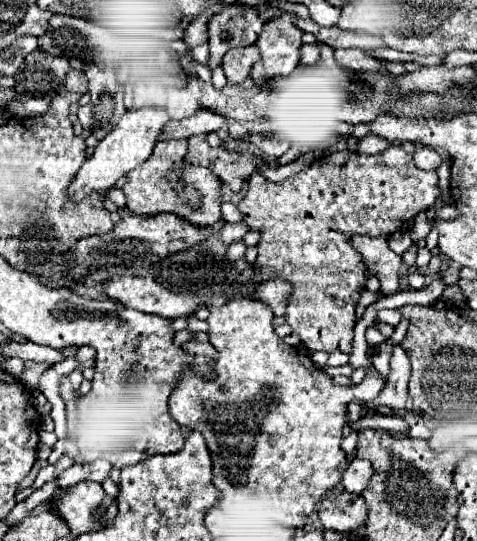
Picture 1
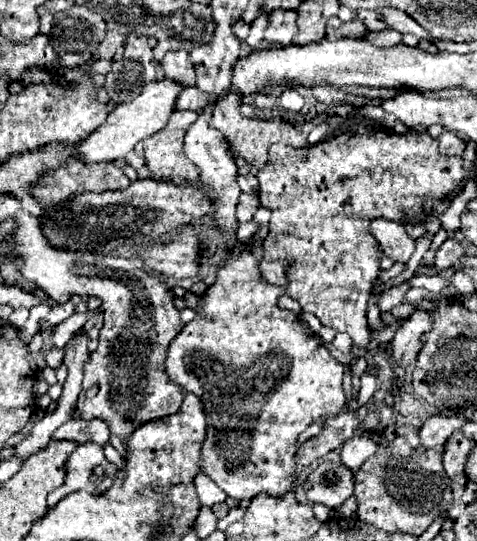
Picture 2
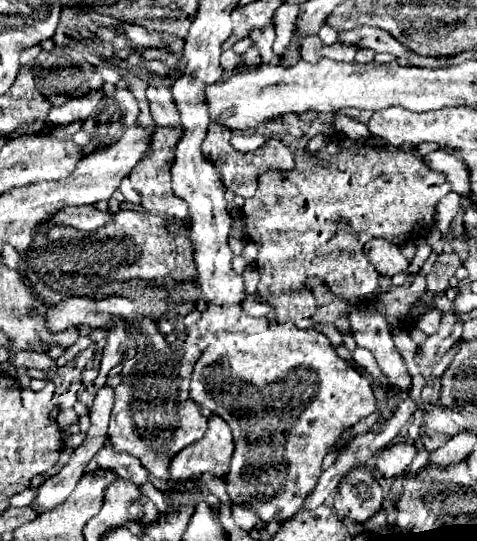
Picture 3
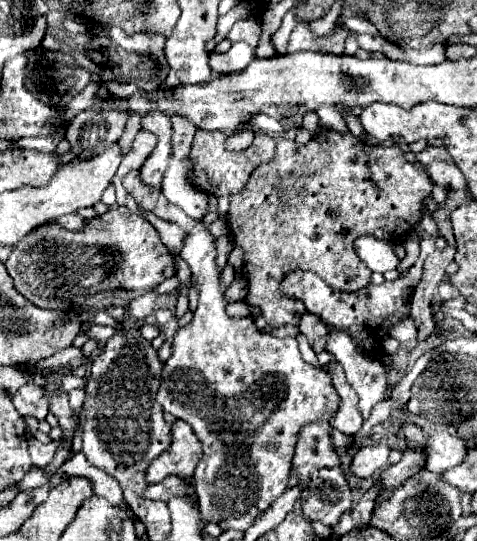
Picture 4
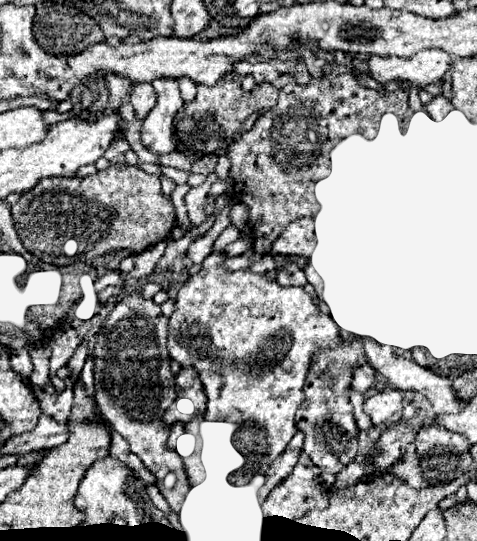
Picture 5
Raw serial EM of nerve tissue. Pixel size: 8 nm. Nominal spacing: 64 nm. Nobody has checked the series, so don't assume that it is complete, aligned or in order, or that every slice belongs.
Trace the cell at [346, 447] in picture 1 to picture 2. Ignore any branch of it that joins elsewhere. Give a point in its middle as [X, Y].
[368, 383]

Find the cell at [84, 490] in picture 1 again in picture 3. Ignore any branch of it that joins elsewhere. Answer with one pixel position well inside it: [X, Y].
[125, 506]

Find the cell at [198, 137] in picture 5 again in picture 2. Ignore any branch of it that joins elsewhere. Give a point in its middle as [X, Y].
[251, 139]

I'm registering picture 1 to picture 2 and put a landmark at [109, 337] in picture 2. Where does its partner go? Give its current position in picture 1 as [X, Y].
[103, 379]

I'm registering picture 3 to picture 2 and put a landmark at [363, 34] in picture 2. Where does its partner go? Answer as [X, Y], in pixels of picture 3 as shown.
[344, 57]

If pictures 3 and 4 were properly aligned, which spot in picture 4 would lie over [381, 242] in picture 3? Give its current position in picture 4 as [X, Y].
[372, 240]

